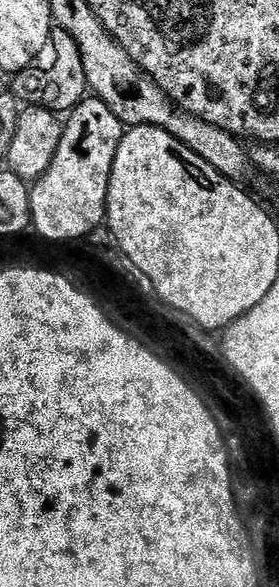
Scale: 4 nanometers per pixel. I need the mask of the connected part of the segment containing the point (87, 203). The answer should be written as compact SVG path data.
M93 96L82 98L75 108L69 111L62 127L60 144L52 164L44 176L33 183L30 191L30 220L34 234L52 238L70 238L82 234L90 226L101 227L106 220L106 196L110 183L110 172L119 140L122 139L124 127L121 120L104 104L102 99Z

